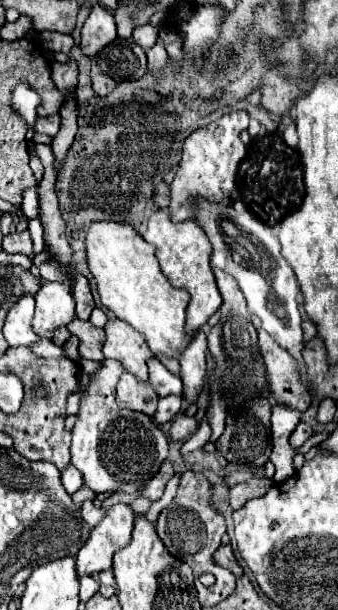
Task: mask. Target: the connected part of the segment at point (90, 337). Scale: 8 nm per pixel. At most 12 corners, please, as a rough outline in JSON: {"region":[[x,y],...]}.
{"region":[[75,318],[67,330],[81,340],[81,358],[103,360],[103,328]]}

